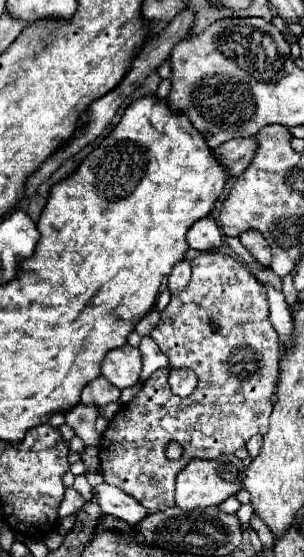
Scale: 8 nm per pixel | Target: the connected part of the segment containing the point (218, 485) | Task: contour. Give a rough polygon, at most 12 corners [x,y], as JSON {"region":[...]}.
{"region":[[233,454],[191,460],[177,476],[183,510],[217,506],[243,488]]}

